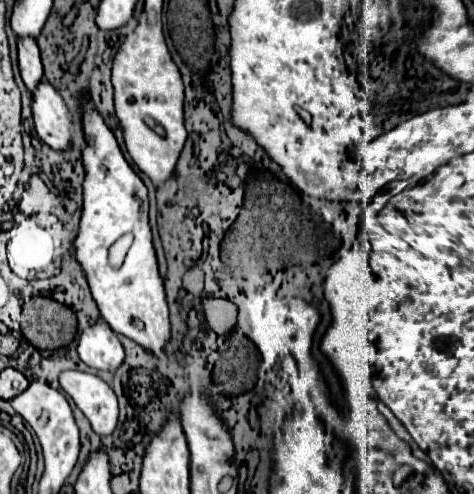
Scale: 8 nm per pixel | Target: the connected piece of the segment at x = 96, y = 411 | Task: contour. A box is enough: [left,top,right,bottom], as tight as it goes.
[60,370,118,436]

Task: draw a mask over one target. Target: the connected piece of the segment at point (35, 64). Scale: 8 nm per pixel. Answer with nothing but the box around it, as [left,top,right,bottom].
[18,40,44,92]

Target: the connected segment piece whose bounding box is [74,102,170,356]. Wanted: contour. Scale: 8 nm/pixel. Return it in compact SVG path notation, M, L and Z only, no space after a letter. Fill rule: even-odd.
M90 102L84 104L84 130L86 148L82 152L82 162L86 168L86 178L80 234L74 242L76 258L88 278L98 310L102 318L106 318L110 328L118 334L128 336L150 354L158 356L170 342L170 318L162 278L158 274L156 254L152 248L146 186L124 160L112 130L104 124L102 116ZM124 234L132 234L134 242L126 254L126 262L118 270L114 270L108 264L108 248ZM134 316L138 316L146 324L144 330L138 330L130 324Z

